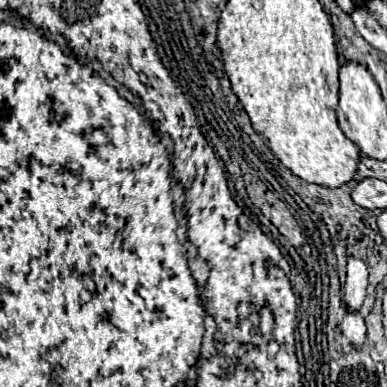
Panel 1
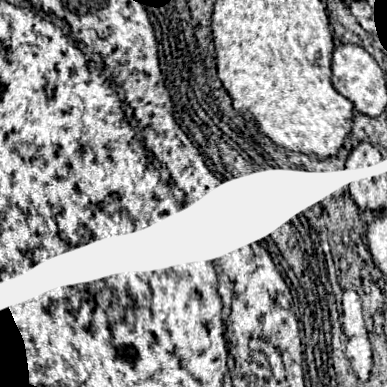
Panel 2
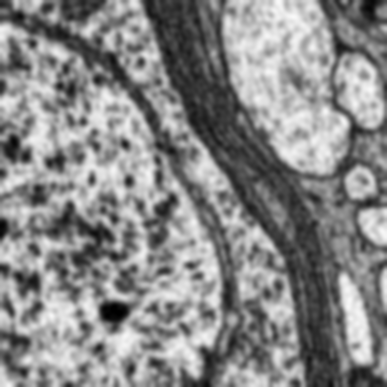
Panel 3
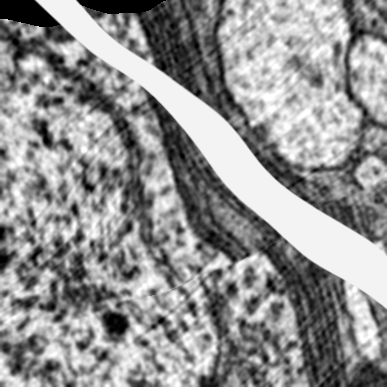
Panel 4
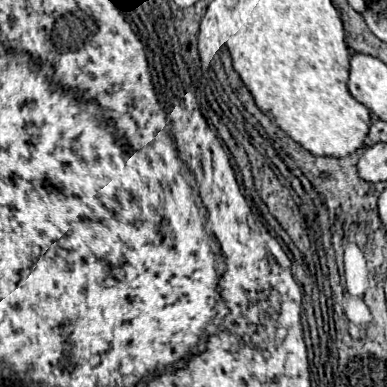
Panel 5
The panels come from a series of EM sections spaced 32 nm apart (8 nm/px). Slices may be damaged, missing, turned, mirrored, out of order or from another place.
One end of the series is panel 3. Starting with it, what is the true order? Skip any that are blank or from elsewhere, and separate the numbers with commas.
3, 4, 2, 1, 5

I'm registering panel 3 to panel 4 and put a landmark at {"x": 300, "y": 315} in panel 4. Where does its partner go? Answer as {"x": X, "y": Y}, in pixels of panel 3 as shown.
{"x": 297, "y": 302}

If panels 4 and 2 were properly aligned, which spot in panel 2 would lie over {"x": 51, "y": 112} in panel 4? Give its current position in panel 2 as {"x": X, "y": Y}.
{"x": 62, "y": 78}

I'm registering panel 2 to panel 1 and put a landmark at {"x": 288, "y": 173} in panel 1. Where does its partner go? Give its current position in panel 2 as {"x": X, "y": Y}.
{"x": 270, "y": 143}

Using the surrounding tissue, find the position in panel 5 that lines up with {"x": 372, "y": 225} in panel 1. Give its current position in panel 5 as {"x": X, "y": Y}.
{"x": 371, "y": 205}

